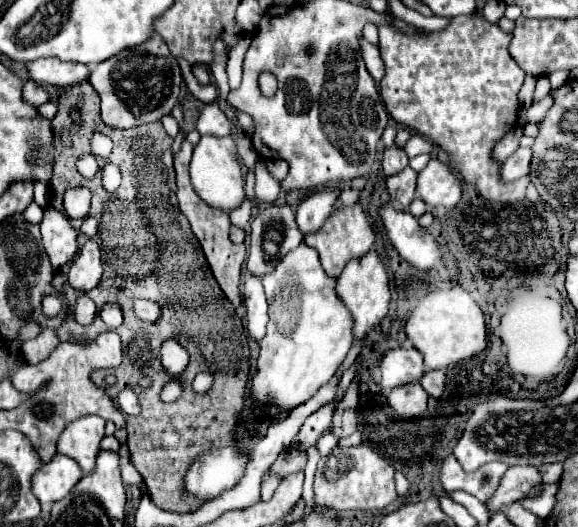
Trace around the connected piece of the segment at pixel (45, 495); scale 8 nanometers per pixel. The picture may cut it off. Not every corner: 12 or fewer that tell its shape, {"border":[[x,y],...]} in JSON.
{"border":[[55,455],[33,477],[41,503],[55,503],[83,479],[71,457]]}

